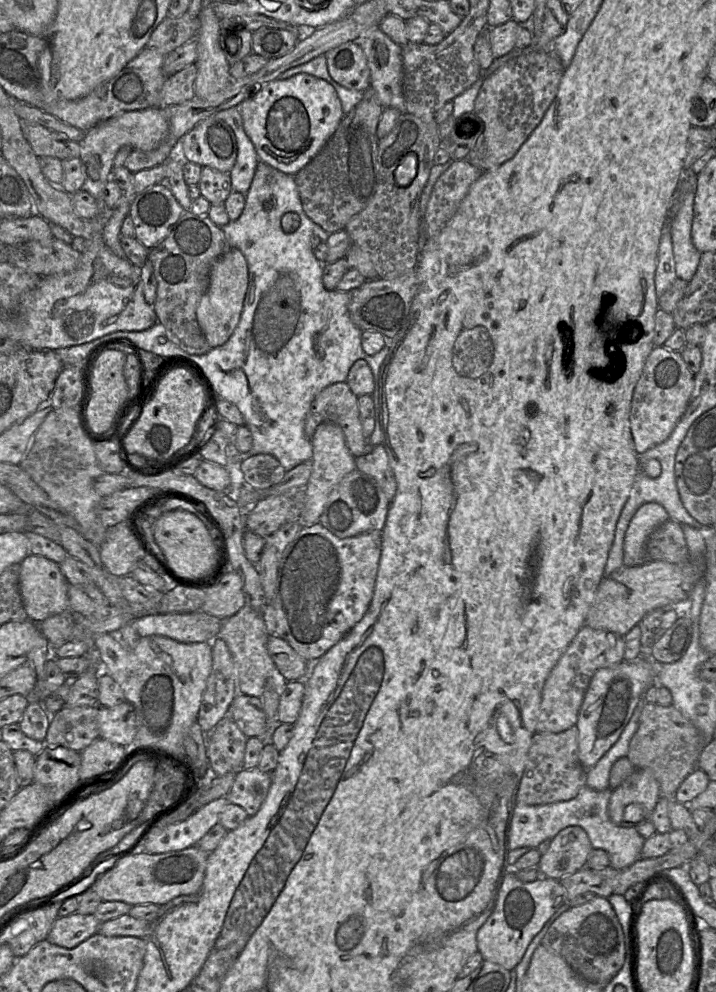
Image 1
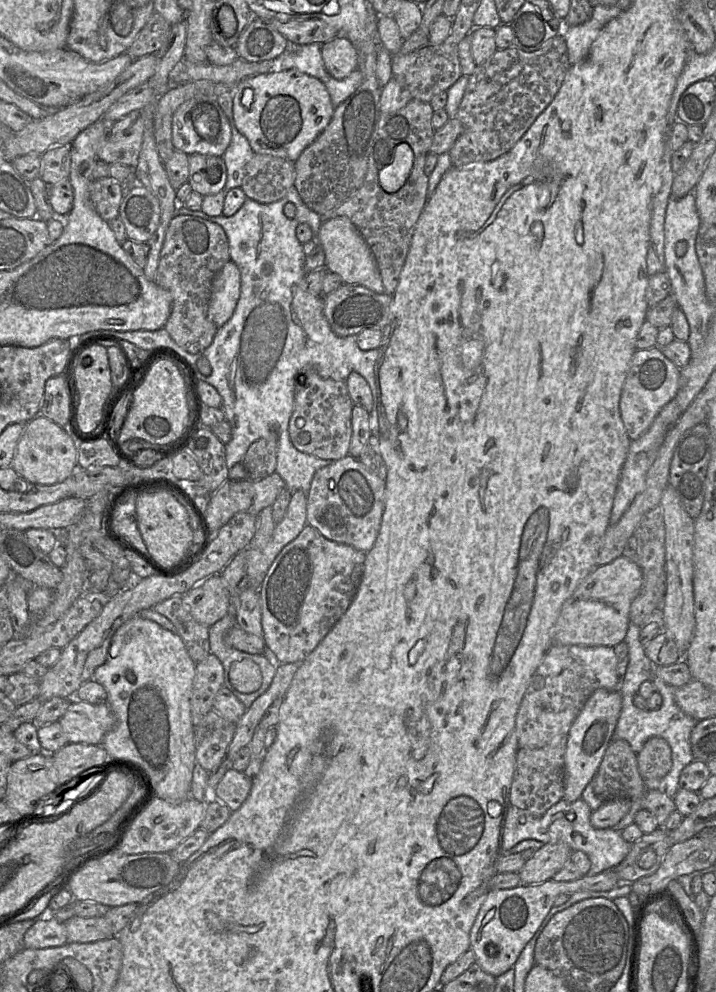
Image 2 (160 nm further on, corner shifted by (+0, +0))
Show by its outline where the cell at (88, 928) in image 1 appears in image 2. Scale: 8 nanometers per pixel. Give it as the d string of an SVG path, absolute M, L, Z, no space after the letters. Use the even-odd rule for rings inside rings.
M43 916L24 935L26 949L59 947L68 943L64 923L52 916Z

